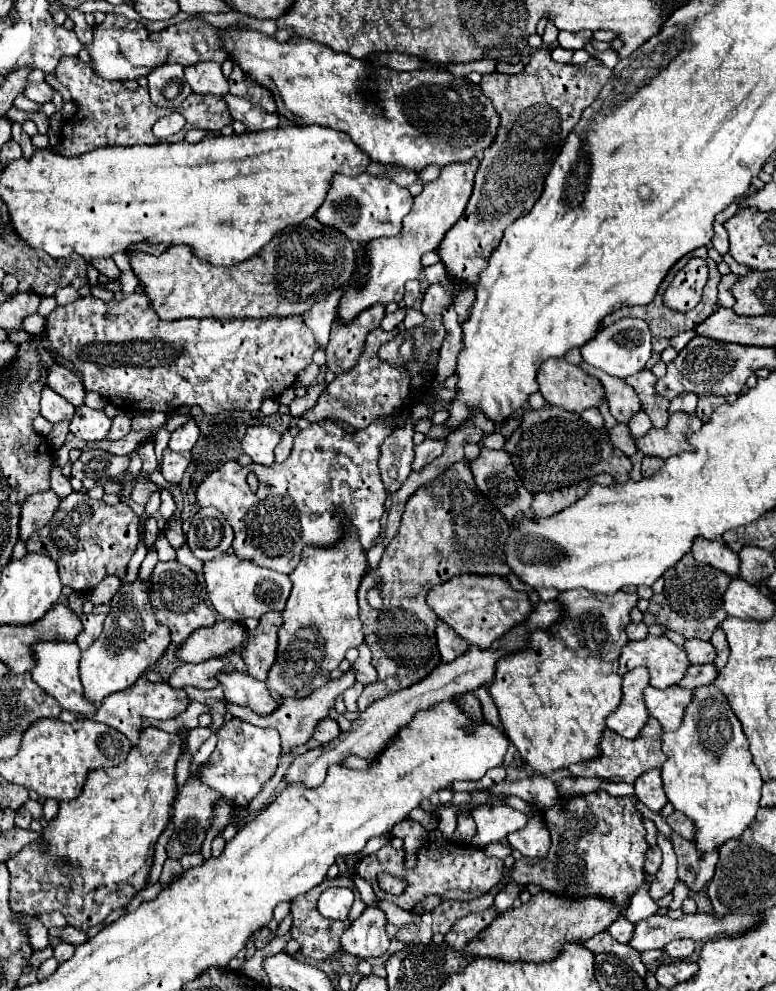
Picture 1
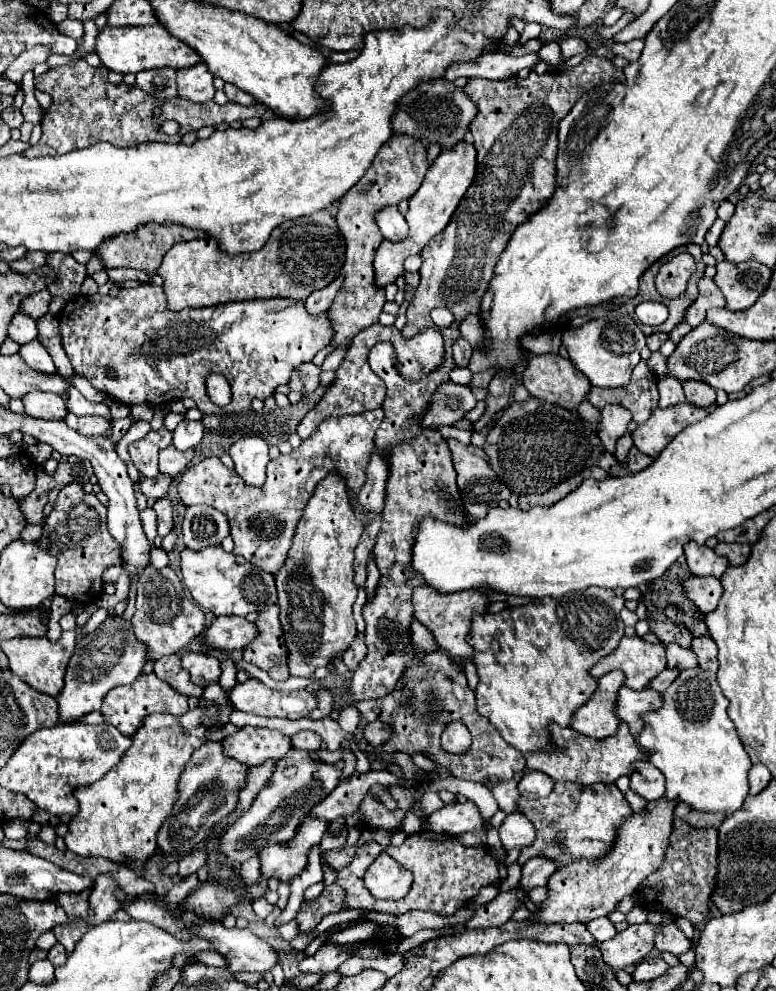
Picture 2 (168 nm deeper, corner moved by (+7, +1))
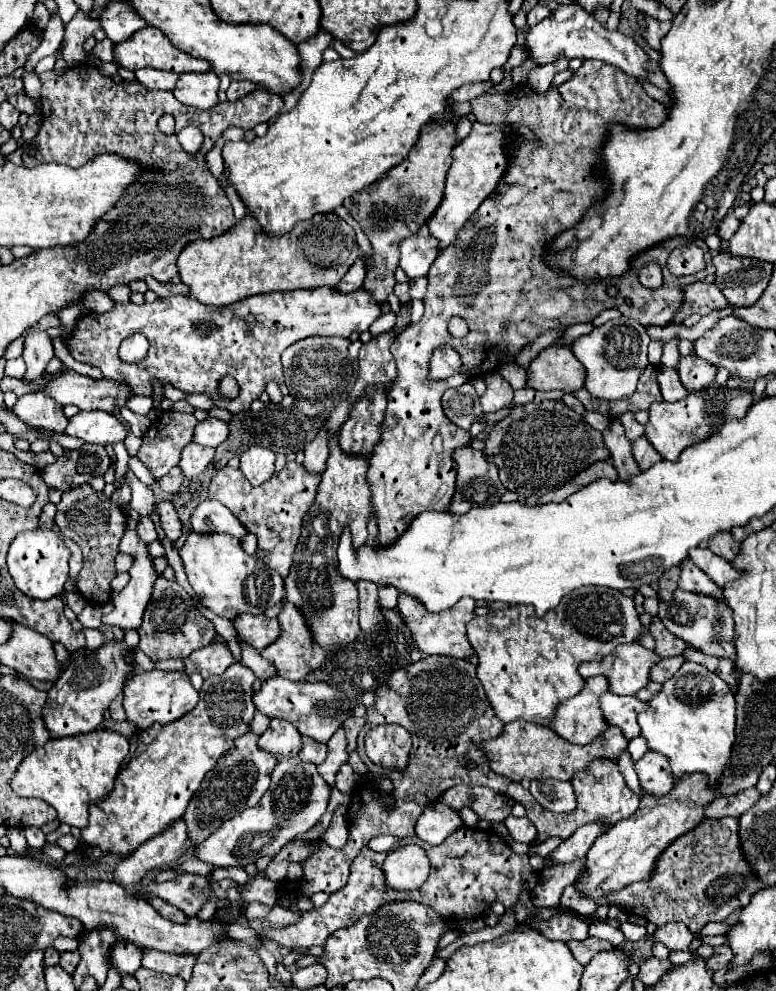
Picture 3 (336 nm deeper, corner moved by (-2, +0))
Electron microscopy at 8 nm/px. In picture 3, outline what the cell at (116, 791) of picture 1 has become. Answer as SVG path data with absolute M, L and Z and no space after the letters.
M235 662L223 674L209 676L203 682L203 688L199 692L201 700L195 706L195 710L191 710L189 714L185 714L183 718L171 724L165 724L165 726L153 724L151 728L139 730L137 750L131 762L127 764L127 768L119 774L115 782L115 790L111 792L111 796L107 796L107 800L103 800L103 804L91 804L89 824L87 828L81 830L81 840L89 846L109 850L115 856L125 856L125 854L131 854L135 848L139 848L139 844L147 842L151 836L157 836L159 832L163 832L163 828L179 820L185 814L185 808L191 796L197 792L205 774L217 764L217 760L223 754L227 754L235 746L233 740L237 740L239 736L245 736L251 730L249 724L255 714L255 704L251 700L253 682L255 682L253 672L245 668L243 664Z

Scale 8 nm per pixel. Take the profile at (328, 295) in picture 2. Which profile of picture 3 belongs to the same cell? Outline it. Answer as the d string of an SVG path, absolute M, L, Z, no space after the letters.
M359 258L347 272L347 276L337 284L337 290L341 292L353 292L357 288L363 286L363 280L365 280L365 274L367 274L367 264L363 258Z

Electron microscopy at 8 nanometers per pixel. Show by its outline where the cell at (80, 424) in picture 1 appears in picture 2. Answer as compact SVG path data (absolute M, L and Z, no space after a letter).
M68 413L64 417L66 425L82 435L104 435L110 427L110 423L104 417L78 417L74 413Z

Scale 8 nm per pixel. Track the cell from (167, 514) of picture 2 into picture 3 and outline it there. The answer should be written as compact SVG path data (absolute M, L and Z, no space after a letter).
M161 500L161 502L157 504L157 508L159 508L161 528L163 528L165 536L175 542L175 540L183 534L183 530L181 530L183 526L181 526L181 520L179 520L179 516L177 516L175 506L173 506L169 500Z

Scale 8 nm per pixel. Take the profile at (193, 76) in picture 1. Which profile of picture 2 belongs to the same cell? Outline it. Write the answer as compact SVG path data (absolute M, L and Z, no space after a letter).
M198 63L194 67L186 67L178 71L178 95L182 99L194 101L194 103L206 103L214 99L214 85L212 85L212 73L208 71L206 63Z

